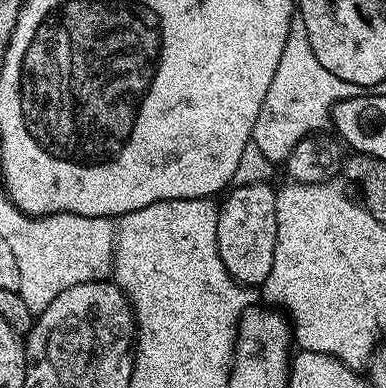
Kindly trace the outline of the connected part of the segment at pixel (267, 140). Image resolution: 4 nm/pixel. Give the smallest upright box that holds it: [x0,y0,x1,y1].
[251,39,359,164]

